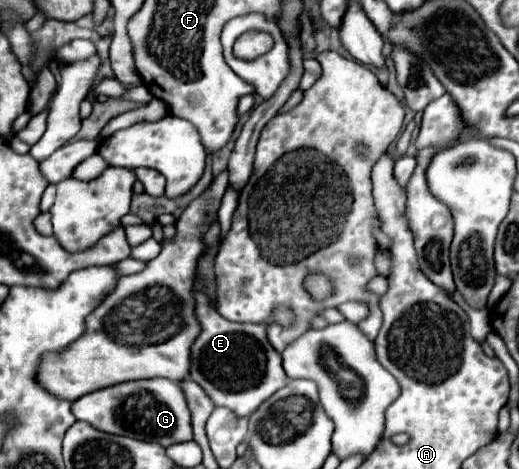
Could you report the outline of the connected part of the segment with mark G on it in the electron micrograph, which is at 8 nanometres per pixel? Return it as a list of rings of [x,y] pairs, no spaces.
[[[168,378],[132,380],[132,382],[122,382],[122,384],[114,384],[114,386],[90,392],[72,402],[72,414],[76,416],[76,420],[88,422],[102,432],[122,434],[136,440],[158,442],[164,448],[168,448],[174,442],[186,442],[194,438],[184,394],[180,392],[180,386]]]

